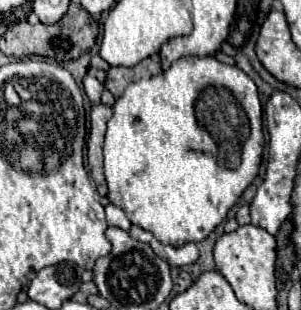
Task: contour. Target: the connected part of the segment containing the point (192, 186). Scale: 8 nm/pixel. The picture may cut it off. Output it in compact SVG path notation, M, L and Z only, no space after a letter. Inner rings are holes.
M181 57L181 61L175 61L163 73L131 83L117 99L113 105L113 117L107 123L103 155L105 179L109 185L107 199L121 207L133 225L151 231L163 245L203 241L227 217L229 209L257 177L263 155L263 123L257 87L239 67L219 63L215 57Z

